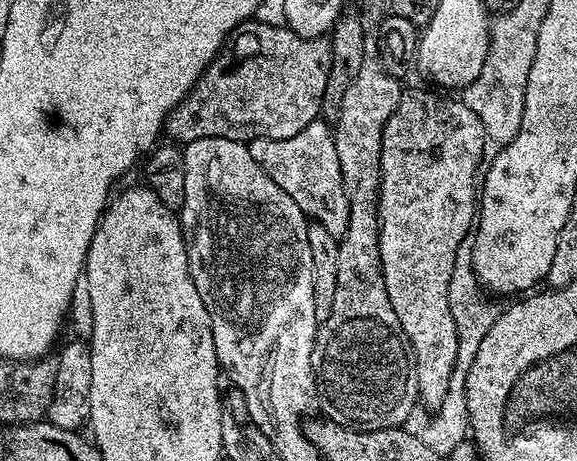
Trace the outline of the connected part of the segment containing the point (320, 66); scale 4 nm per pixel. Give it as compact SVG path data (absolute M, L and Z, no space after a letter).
M255 20L246 21L233 33L226 49L205 68L204 75L197 80L191 92L173 110L169 110L164 130L176 144L207 138L251 144L256 138L286 140L290 136L298 136L306 124L321 117L323 92L330 68L331 44L327 37L303 38L287 25L271 26Z

